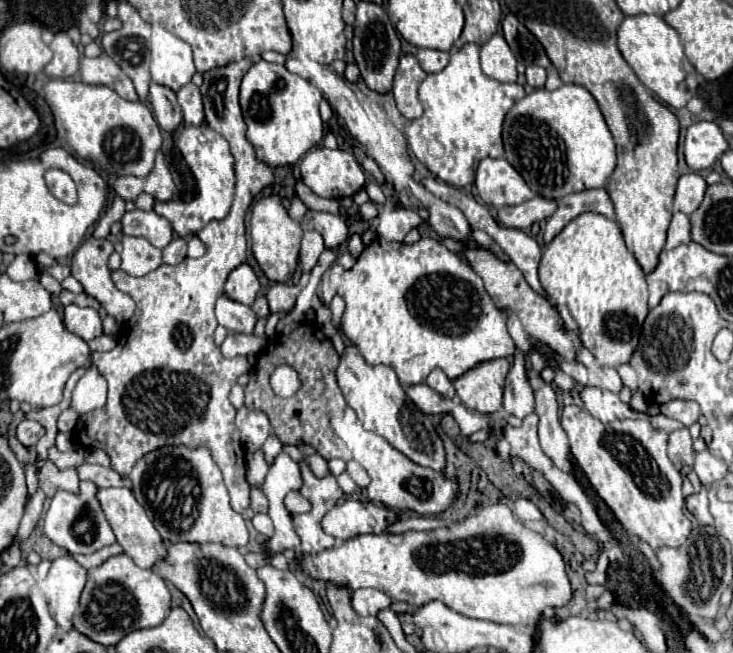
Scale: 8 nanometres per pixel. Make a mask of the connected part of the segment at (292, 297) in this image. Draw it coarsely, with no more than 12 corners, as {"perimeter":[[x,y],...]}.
{"perimeter":[[272,284],[266,298],[270,312],[290,310],[296,302],[294,284]]}

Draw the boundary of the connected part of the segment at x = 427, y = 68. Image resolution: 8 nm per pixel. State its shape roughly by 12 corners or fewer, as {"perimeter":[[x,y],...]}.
{"perimeter":[[418,50],[416,60],[424,72],[434,74],[446,68],[448,52]]}

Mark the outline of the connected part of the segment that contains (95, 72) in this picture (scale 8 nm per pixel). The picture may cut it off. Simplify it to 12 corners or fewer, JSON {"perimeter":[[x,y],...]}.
{"perimeter":[[106,54],[82,58],[86,84],[138,100],[132,80]]}

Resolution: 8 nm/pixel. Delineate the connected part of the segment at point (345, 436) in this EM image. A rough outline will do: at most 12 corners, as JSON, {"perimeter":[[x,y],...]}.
{"perimeter":[[332,418],[350,458],[372,482],[366,498],[394,510],[442,514],[456,478],[412,462],[376,432]]}

